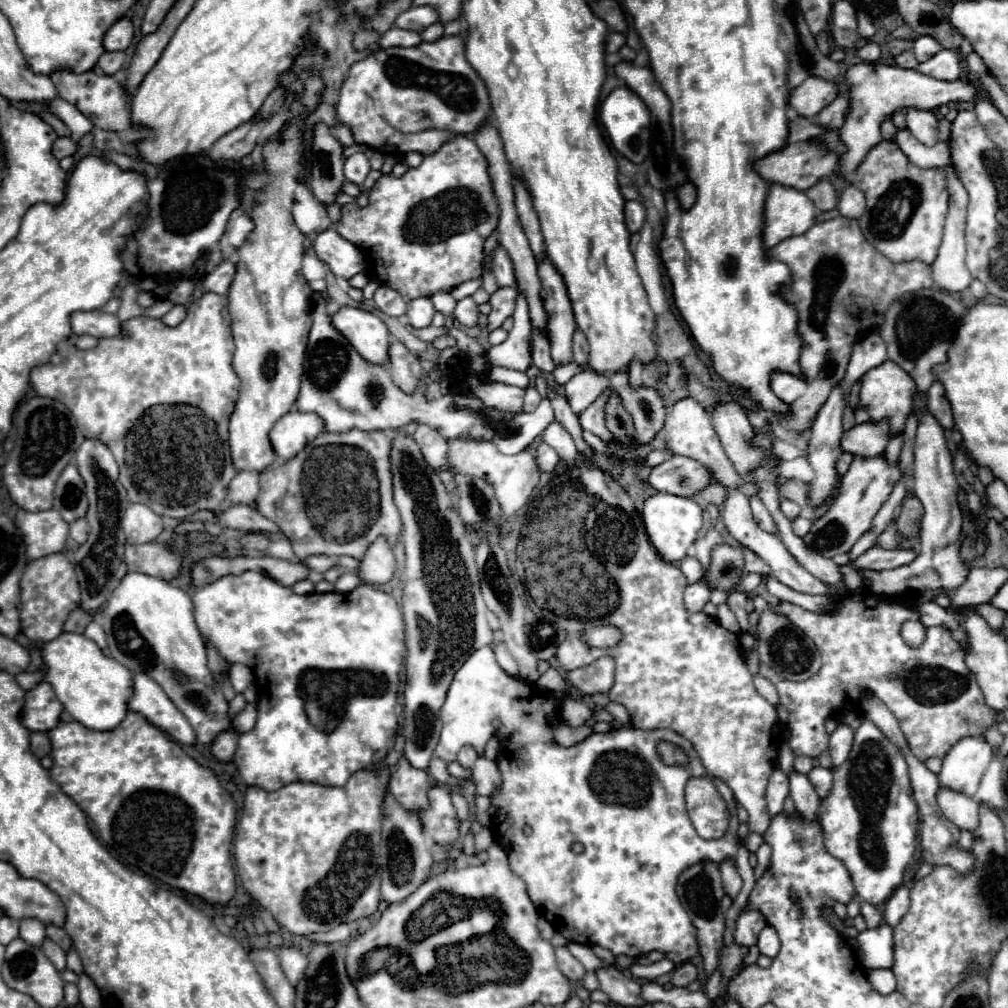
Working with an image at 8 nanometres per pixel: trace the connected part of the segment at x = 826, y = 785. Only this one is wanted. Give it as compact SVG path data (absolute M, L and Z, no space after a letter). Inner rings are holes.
M815 767L809 771L809 779L811 779L811 783L813 783L813 787L821 799L825 795L829 795L829 791L833 789L833 771L831 769Z

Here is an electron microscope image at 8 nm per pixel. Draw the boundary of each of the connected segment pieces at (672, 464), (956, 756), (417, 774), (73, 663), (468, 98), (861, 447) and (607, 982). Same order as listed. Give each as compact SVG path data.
M671 455L665 463L657 465L647 477L647 483L653 489L683 497L695 495L709 481L711 481L711 473L695 459L683 455Z
M965 737L957 741L945 755L939 781L943 787L973 797L977 793L983 773L993 759L995 751L983 737Z
M403 757L391 775L389 795L393 795L403 809L413 811L415 815L421 815L421 811L429 807L429 801L427 801L429 787L431 787L431 781L427 771L411 767Z
M65 631L57 639L53 639L49 643L37 643L37 645L41 651L41 659L47 667L43 681L55 689L57 699L75 717L75 721L79 721L81 725L85 725L87 729L93 729L93 731L109 731L125 719L127 699L131 695L131 671L125 665L103 655L103 651L93 641L89 641L87 637L83 637L79 633L67 633Z
M445 35L433 43L421 43L417 47L377 49L371 55L367 55L363 61L355 63L341 87L341 95L337 101L337 123L347 125L351 129L355 143L367 145L373 151L381 151L383 155L405 155L409 151L431 155L443 143L447 143L451 135L473 133L489 117L489 109L491 103L489 103L487 87L465 59L465 37Z
M881 419L877 423L861 423L855 425L853 429L845 431L841 439L841 449L851 453L851 455L861 455L861 457L873 457L885 451L889 443L889 419Z
M615 965L599 969L597 979L601 989L609 995L609 999L621 1007L643 1007L645 1001L641 999L641 983L627 977Z

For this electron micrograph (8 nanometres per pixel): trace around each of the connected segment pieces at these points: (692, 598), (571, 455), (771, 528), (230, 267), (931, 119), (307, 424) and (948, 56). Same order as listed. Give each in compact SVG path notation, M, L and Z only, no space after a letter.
M697 581L693 585L687 585L685 589L685 607L689 611L701 611L703 605L709 601L711 589L705 581Z
M557 419L549 423L547 429L543 431L543 441L549 443L567 465L575 463L577 447L573 443L573 437L569 435L569 431L565 431L565 427L561 427L561 423L557 423Z
M753 495L753 497L749 497L749 503L751 503L751 511L753 511L753 517L755 517L755 521L759 523L759 527L761 527L763 531L767 531L767 533L777 533L777 527L775 527L775 523L773 523L771 515L767 513L765 505L761 503L761 499L759 499L757 495Z
M223 261L213 273L207 273L203 277L203 287L205 291L213 291L217 295L227 295L229 287L233 283L233 275L235 275L237 267L233 261Z
M907 107L905 109L907 115L907 129L925 145L933 145L939 141L937 137L937 119L931 111L925 109L915 109L915 107Z
M293 409L271 429L271 445L277 457L291 459L303 451L321 431L325 431L325 423L321 423L319 415Z
M941 49L929 61L921 63L917 69L925 75L931 75L931 77L943 79L943 81L955 81L963 73L961 59L959 59L957 51L953 51L953 49Z

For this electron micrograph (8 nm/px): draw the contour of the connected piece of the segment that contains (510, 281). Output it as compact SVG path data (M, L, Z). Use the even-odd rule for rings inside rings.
M501 245L493 253L493 275L499 283L499 287L513 287L517 283L513 263L511 263L507 251Z

